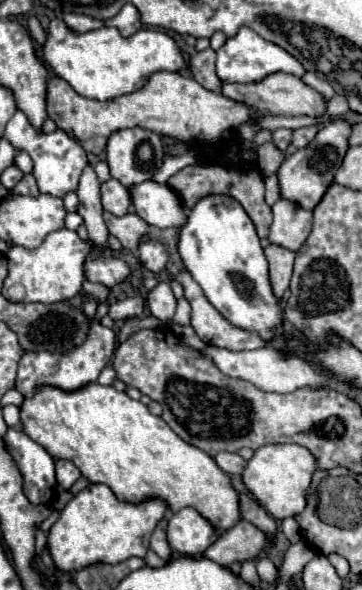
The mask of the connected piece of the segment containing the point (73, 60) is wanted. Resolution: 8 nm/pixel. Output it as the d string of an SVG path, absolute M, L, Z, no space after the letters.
M60 20L50 22L48 28L48 40L44 44L44 60L46 64L60 76L64 78L80 96L84 98L92 98L92 100L110 100L110 98L118 98L130 92L140 90L148 78L154 72L160 70L168 70L168 72L182 72L186 68L182 50L178 48L176 40L172 36L168 36L162 30L138 30L134 36L120 36L120 32L116 28L98 28L98 30L90 30L86 34L76 34L72 30L68 30L68 26Z

